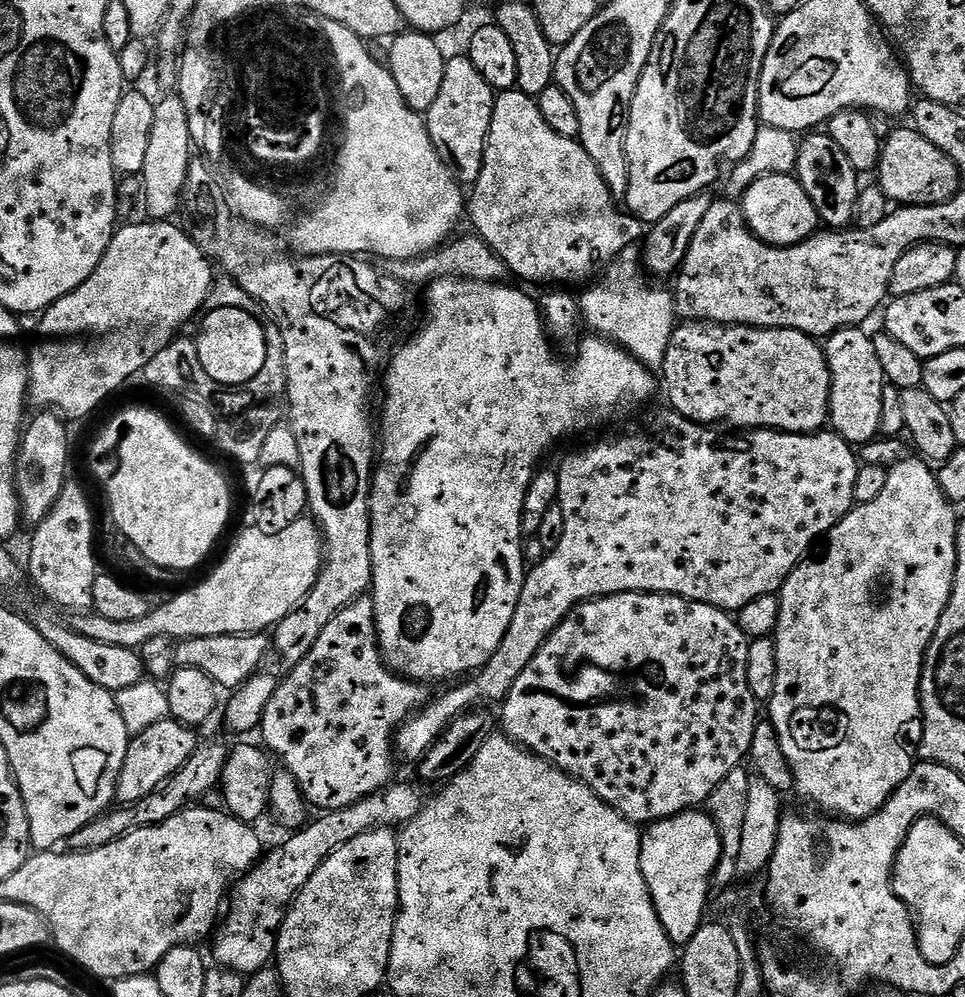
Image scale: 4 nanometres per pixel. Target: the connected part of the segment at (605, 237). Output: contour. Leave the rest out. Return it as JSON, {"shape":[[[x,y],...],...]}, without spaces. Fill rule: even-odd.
{"shape":[[[519,90],[501,92],[494,102],[482,174],[471,185],[466,216],[476,227],[475,235],[492,247],[513,277],[532,284],[548,284],[544,286],[576,286],[572,284],[591,281],[627,248],[639,245],[646,232],[645,225],[618,203],[610,186],[606,186],[606,178],[594,166],[594,158],[586,154],[580,141],[554,134],[535,99]]]}

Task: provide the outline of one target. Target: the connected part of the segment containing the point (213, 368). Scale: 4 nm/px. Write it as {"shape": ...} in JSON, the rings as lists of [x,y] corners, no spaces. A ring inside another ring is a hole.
{"shape":[[[240,308],[218,309],[203,317],[204,325],[200,328],[200,336],[195,337],[198,358],[206,373],[224,385],[240,385],[248,382],[265,365],[266,334],[264,324],[257,317]]]}

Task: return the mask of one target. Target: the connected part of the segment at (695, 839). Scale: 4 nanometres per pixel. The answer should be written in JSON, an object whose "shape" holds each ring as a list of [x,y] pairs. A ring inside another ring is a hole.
{"shape":[[[704,810],[680,812],[665,820],[655,820],[643,829],[640,838],[640,861],[642,862],[642,878],[646,878],[646,886],[650,890],[650,898],[654,902],[654,910],[658,910],[658,918],[672,940],[673,945],[683,946],[698,934],[698,930],[706,922],[704,911],[708,908],[708,891],[713,891],[713,872],[719,864],[723,852],[718,826]]]}

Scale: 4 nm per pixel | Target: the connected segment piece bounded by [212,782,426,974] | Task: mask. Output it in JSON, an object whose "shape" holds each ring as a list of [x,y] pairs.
{"shape":[[[393,782],[384,791],[354,802],[354,806],[317,815],[313,824],[305,823],[299,830],[293,831],[289,835],[292,837],[281,848],[265,851],[258,863],[235,881],[231,889],[226,915],[214,933],[216,945],[212,952],[216,955],[215,963],[221,968],[245,974],[269,967],[276,954],[276,936],[280,933],[284,913],[302,886],[310,882],[310,874],[314,874],[314,870],[318,870],[318,866],[322,866],[322,862],[326,862],[338,846],[346,846],[350,838],[358,838],[358,834],[366,834],[375,828],[395,829],[409,824],[425,803],[425,797],[420,797],[414,785]]]}

